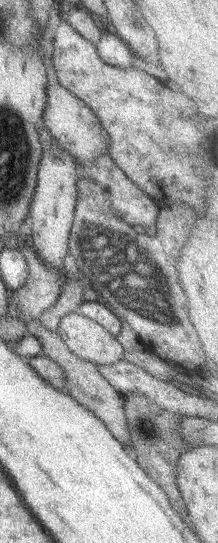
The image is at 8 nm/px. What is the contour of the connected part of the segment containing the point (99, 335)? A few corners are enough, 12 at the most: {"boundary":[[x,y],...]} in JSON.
{"boundary":[[78,311],[57,332],[96,365],[124,357],[116,336]]}

